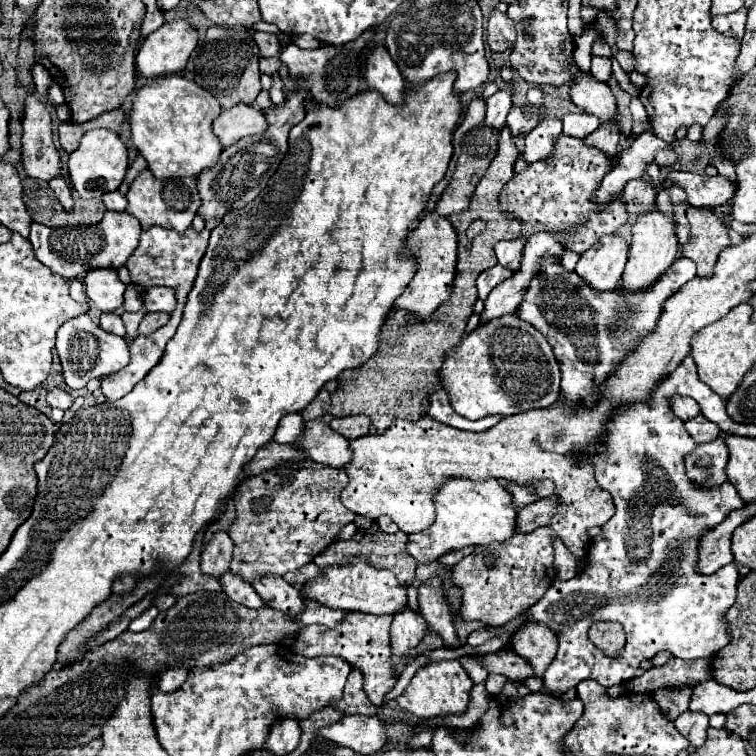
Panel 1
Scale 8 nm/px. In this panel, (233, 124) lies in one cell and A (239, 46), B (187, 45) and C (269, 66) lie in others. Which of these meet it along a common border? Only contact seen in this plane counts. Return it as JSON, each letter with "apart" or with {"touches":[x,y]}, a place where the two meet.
{"A":{"touches":[236,104]},"B":"apart","C":"apart"}

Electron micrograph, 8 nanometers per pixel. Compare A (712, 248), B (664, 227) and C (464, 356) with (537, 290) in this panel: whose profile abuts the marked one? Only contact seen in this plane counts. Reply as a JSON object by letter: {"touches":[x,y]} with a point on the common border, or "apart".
{"A":{"touches":[693,262]},"B":{"touches":[652,285]},"C":{"touches":[551,349]}}

